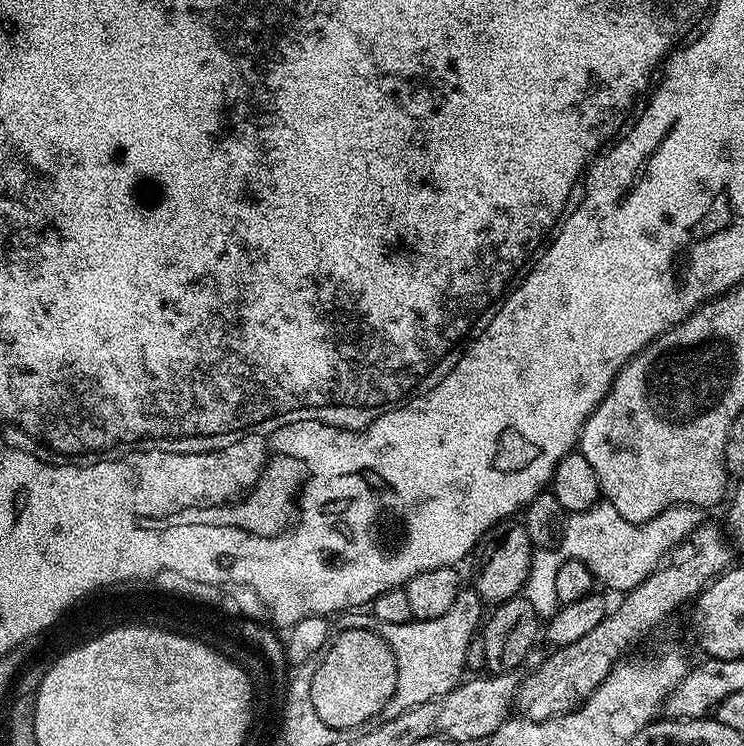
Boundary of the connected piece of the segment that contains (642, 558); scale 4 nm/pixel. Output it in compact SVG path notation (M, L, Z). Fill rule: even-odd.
M605 500L597 501L590 509L573 512L565 519L563 534L556 548L541 548L533 553L524 595L530 602L530 606L534 606L534 610L539 616L547 618L554 615L561 605L558 594L555 593L555 577L558 574L558 566L566 560L583 562L599 583L601 581L610 589L618 591L618 594L626 593L633 589L634 586L640 585L650 573L656 571L667 559L667 556L673 553L685 540L689 539L694 529L698 525L705 523L705 520L705 509L679 504L674 507L668 507L662 514L658 514L644 523L630 523L626 522L618 514L618 510L611 506L609 502Z

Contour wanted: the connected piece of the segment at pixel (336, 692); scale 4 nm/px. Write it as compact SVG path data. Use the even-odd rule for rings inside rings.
M370 628L336 632L316 666L310 672L310 702L314 702L318 718L331 728L356 730L375 721L398 686L398 662L394 650L390 650L379 631Z

